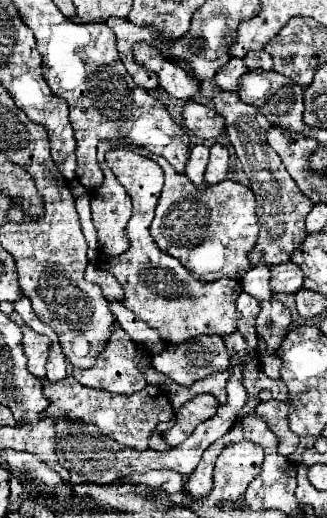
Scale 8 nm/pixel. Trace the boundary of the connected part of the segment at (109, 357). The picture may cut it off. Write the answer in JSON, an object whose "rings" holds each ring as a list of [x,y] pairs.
{"rings":[[[112,324],[110,328],[110,340],[106,342],[106,346],[96,354],[96,362],[92,368],[74,368],[72,376],[80,382],[80,384],[86,384],[86,386],[92,386],[92,388],[102,388],[102,390],[110,390],[110,392],[118,392],[118,394],[134,394],[138,390],[142,390],[146,386],[146,374],[142,372],[140,364],[144,360],[150,360],[150,352],[146,350],[144,352],[144,346],[142,346],[142,352],[140,352],[140,344],[136,344],[134,340],[130,340],[130,336],[118,326],[118,324]]]}

